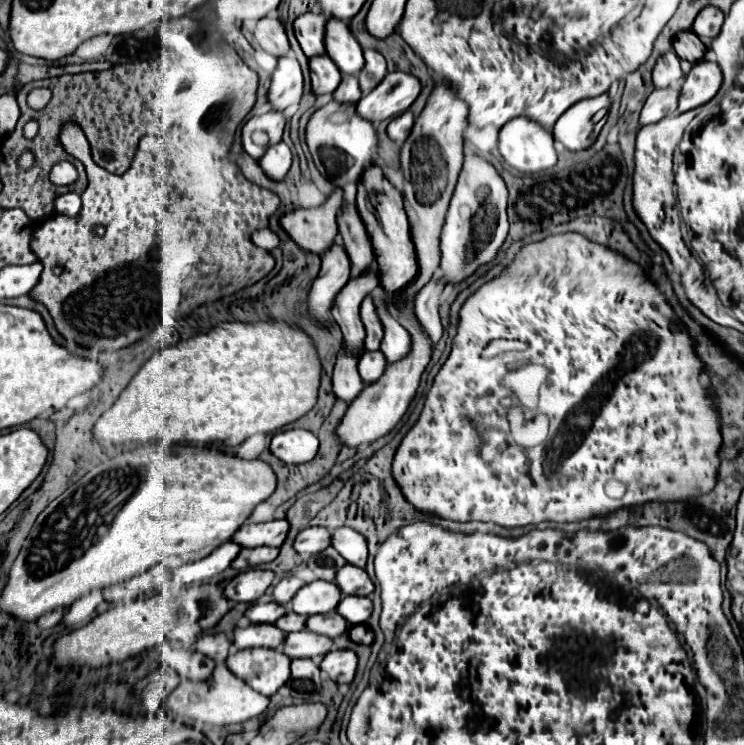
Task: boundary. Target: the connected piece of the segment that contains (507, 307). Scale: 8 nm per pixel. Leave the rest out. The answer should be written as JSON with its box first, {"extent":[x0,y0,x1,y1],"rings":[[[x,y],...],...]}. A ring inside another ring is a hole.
{"extent":[392,233,722,527],"rings":[[[580,233],[550,235],[542,241],[528,243],[516,253],[514,261],[500,275],[480,285],[460,307],[458,333],[452,341],[452,351],[446,363],[440,367],[438,375],[434,377],[434,385],[426,395],[426,403],[418,421],[412,425],[412,429],[406,433],[400,447],[396,449],[392,461],[392,477],[400,487],[404,499],[410,505],[414,505],[414,509],[418,509],[420,513],[432,513],[448,521],[492,521],[500,527],[538,525],[540,521],[576,523],[590,517],[604,517],[622,507],[642,505],[648,501],[658,501],[658,503],[688,501],[690,497],[700,497],[704,493],[710,493],[716,485],[718,467],[720,467],[720,447],[722,447],[720,415],[718,409],[714,407],[716,401],[712,401],[714,395],[712,389],[700,383],[700,375],[704,373],[704,363],[700,359],[688,359],[694,357],[692,353],[694,353],[694,339],[688,335],[684,323],[674,315],[670,303],[660,293],[658,285],[654,285],[644,275],[640,265],[624,257],[624,253],[610,249],[608,245],[592,243]],[[526,365],[544,365],[548,369],[548,379],[540,387],[538,407],[534,411],[524,409],[525,422],[543,414],[550,419],[550,433],[546,443],[524,445],[522,449],[514,443],[514,439],[510,439],[506,409],[500,407],[498,401],[500,397],[506,397],[504,389],[500,387],[500,377],[506,375],[508,371],[522,369]]]}

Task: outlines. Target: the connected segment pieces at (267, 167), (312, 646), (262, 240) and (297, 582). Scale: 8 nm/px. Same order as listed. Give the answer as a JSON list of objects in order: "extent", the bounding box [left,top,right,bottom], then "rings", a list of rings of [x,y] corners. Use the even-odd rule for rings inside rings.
[{"extent":[258,141,292,181],"rings":[[[284,141],[278,145],[272,145],[272,147],[268,147],[268,151],[264,153],[264,157],[258,163],[268,179],[282,181],[288,175],[290,163],[292,163],[290,147]]]},{"extent":[282,629,332,661],"rings":[[[308,629],[298,631],[298,633],[288,633],[286,641],[282,645],[282,651],[296,659],[296,657],[310,657],[314,661],[320,661],[332,647],[332,639],[312,633]]]},{"extent":[250,229,280,249],"rings":[[[258,229],[258,231],[250,231],[250,239],[256,247],[262,247],[262,249],[274,249],[280,245],[280,239],[276,233],[272,233],[270,229]]]},{"extent":[272,577,304,605],"rings":[[[284,577],[278,581],[278,585],[272,587],[272,597],[276,603],[286,605],[302,585],[304,585],[304,581],[298,577]]]}]

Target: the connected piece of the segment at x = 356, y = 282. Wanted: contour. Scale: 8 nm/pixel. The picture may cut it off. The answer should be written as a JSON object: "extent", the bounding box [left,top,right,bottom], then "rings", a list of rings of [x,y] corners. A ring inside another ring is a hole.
{"extent":[332,267,380,351],"rings":[[[374,267],[366,269],[362,275],[350,279],[332,303],[332,319],[340,325],[344,333],[344,345],[350,351],[362,351],[364,345],[364,325],[360,321],[358,309],[366,295],[380,285],[378,271]]]}

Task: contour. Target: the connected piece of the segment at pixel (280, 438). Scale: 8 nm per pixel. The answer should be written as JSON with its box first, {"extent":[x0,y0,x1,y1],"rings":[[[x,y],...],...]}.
{"extent":[270,429,318,463],"rings":[[[304,429],[278,431],[272,437],[270,451],[286,463],[306,463],[312,461],[318,451],[318,437]]]}

